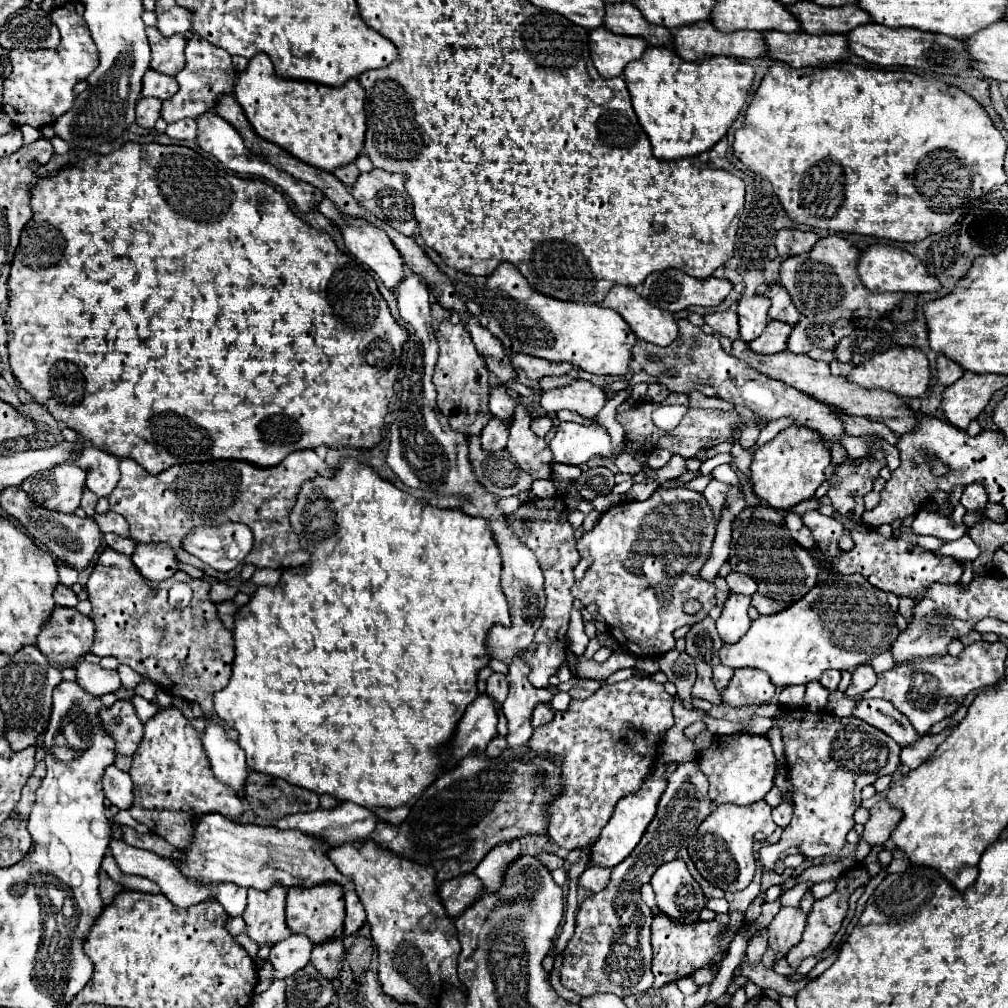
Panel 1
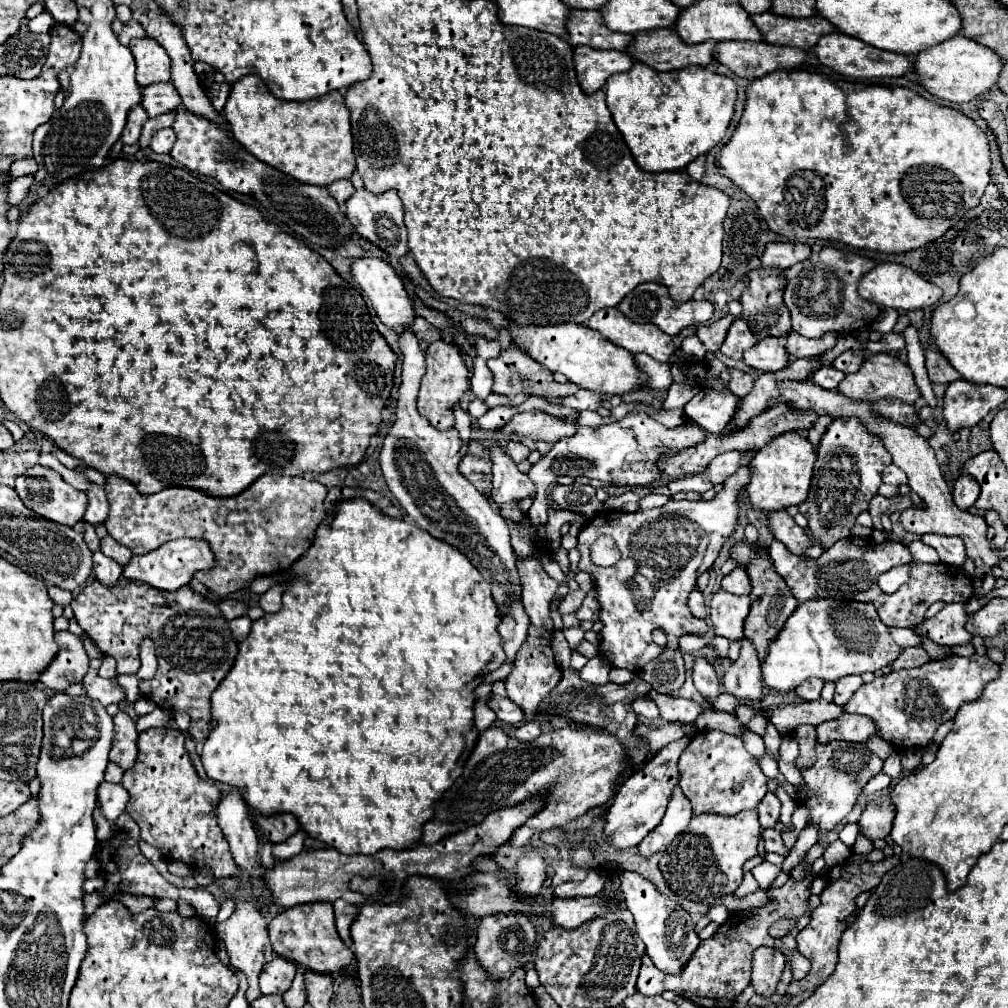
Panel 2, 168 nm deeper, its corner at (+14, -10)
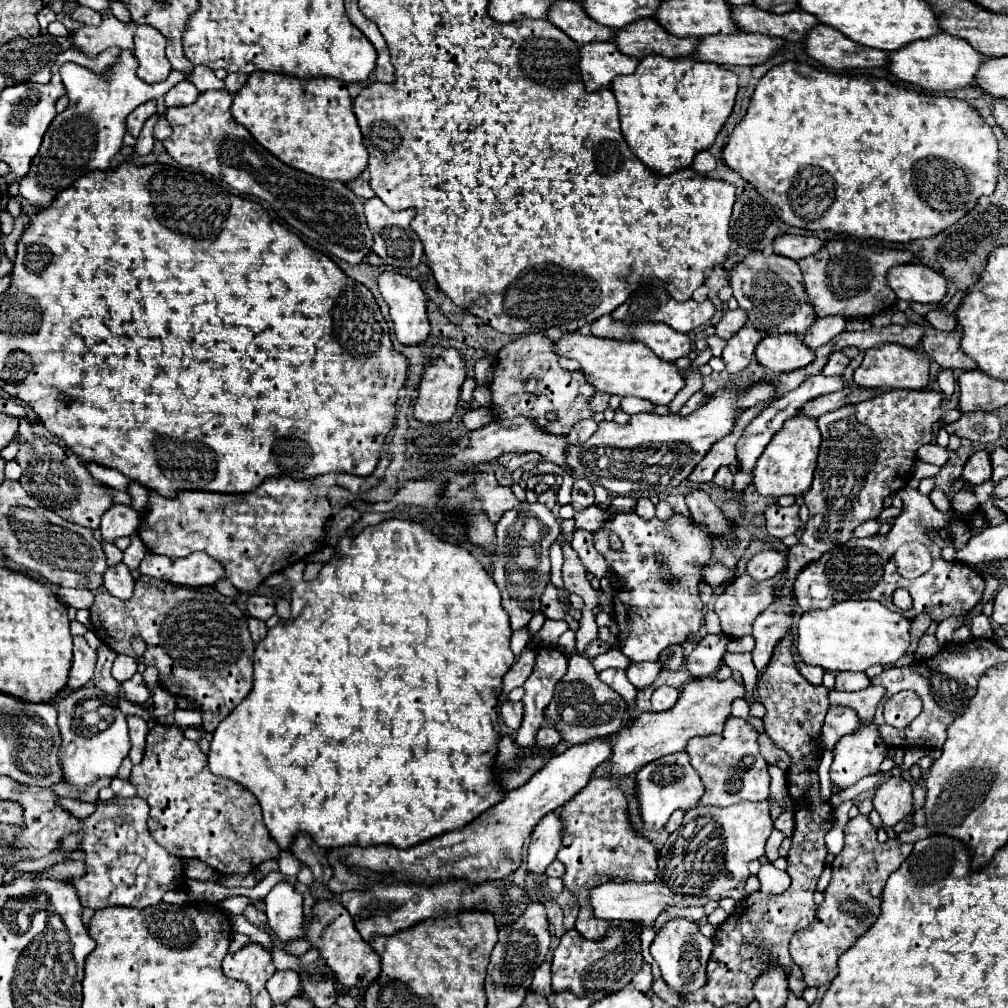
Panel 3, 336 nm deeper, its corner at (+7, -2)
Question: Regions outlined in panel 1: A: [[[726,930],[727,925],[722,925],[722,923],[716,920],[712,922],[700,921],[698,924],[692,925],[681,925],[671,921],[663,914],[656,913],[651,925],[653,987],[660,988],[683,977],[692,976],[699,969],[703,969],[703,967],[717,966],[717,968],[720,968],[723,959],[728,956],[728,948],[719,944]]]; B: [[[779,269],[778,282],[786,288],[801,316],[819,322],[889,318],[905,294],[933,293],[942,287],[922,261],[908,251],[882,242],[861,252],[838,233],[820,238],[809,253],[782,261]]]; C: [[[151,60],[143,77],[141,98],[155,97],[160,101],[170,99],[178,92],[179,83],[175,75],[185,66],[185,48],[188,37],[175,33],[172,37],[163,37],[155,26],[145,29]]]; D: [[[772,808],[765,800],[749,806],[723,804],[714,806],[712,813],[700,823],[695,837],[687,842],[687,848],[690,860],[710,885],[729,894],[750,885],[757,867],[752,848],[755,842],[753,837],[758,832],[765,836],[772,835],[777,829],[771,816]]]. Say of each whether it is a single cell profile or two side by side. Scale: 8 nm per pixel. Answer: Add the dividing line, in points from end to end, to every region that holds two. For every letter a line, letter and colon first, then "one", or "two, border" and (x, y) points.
A: one
B: two, border (861, 252), (856, 268), (860, 279), (871, 290), (875, 292), (902, 292), (904, 294)
C: two, border (149, 68), (151, 67), (163, 74), (174, 76)
D: one

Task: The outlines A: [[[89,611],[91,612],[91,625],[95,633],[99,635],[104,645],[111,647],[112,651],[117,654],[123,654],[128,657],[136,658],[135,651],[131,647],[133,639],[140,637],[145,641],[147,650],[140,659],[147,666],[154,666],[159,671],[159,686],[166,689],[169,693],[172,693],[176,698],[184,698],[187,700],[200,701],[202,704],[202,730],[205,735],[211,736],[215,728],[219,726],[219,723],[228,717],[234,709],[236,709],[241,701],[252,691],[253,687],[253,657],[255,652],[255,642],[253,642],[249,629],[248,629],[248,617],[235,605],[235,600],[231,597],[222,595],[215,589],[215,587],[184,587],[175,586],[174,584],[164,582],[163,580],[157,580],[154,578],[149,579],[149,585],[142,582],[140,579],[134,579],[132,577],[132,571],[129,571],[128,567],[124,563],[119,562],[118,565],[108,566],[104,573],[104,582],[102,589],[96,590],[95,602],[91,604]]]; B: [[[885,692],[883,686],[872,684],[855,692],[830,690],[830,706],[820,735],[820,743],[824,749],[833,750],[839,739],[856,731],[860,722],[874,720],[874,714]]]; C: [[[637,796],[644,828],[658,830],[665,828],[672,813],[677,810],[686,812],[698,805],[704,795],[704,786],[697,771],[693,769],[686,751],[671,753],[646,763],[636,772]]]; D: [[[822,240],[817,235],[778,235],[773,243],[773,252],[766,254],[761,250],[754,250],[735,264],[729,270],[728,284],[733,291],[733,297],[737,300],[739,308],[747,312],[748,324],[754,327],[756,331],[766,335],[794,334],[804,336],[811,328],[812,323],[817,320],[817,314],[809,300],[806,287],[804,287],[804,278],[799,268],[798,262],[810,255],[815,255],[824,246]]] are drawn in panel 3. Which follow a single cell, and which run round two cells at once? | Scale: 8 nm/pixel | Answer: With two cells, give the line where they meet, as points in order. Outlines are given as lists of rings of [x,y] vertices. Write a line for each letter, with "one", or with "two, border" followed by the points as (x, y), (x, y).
A: two, border (136, 579), (132, 594), (127, 600), (118, 598), (106, 589), (102, 589)
B: two, border (830, 705), (843, 704), (850, 706), (860, 721)
C: one
D: two, border (773, 252), (792, 258), (797, 262)

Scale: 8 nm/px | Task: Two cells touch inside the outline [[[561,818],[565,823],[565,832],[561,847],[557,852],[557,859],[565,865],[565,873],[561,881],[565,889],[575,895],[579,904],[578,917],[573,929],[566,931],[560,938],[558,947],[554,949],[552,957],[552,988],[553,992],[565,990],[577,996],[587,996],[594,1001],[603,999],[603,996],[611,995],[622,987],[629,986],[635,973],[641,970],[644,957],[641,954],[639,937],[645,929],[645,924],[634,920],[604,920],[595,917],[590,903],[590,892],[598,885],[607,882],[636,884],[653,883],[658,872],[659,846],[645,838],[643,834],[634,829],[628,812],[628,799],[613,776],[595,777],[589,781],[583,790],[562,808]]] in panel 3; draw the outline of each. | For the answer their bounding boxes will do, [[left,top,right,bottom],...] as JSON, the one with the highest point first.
[[556,776,659,941],[552,928,644,1002]]

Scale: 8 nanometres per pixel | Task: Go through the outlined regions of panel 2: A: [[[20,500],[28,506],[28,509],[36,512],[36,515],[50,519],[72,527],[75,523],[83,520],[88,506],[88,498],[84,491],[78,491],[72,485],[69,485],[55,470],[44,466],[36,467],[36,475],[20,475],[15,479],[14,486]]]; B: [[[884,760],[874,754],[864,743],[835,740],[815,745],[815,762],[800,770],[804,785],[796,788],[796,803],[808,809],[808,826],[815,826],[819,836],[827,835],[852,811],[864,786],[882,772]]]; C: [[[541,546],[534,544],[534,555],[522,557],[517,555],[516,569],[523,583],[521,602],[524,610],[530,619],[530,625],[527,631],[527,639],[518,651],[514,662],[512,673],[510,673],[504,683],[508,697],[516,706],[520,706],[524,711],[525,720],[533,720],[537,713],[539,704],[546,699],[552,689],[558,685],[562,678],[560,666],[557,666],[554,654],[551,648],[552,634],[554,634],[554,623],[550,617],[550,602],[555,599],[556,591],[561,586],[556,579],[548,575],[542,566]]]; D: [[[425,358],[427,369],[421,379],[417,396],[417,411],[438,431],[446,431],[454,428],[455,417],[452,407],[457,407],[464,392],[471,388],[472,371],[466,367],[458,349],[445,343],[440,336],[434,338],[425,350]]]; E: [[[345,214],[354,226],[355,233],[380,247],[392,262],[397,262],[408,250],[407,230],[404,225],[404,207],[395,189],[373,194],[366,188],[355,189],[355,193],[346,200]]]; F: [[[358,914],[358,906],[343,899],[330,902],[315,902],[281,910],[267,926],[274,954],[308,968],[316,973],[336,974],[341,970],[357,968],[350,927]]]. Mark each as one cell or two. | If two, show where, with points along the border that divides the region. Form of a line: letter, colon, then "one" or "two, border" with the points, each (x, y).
A: one
B: one
C: one
D: one
E: one
F: two, border (333, 904), (335, 929), (339, 938), (351, 949)

